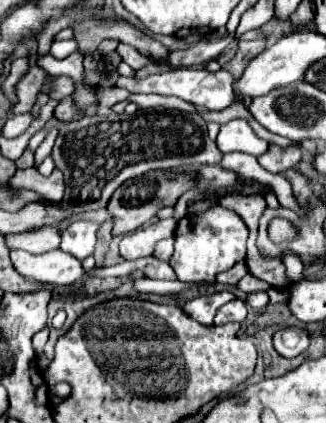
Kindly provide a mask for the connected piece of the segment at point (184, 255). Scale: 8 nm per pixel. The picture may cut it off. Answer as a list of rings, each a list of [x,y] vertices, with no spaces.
[[[213,206],[203,214],[185,216],[179,220],[175,232],[175,254],[169,264],[181,282],[213,282],[219,272],[245,260],[247,234],[249,230],[243,226],[243,220],[221,206]]]

